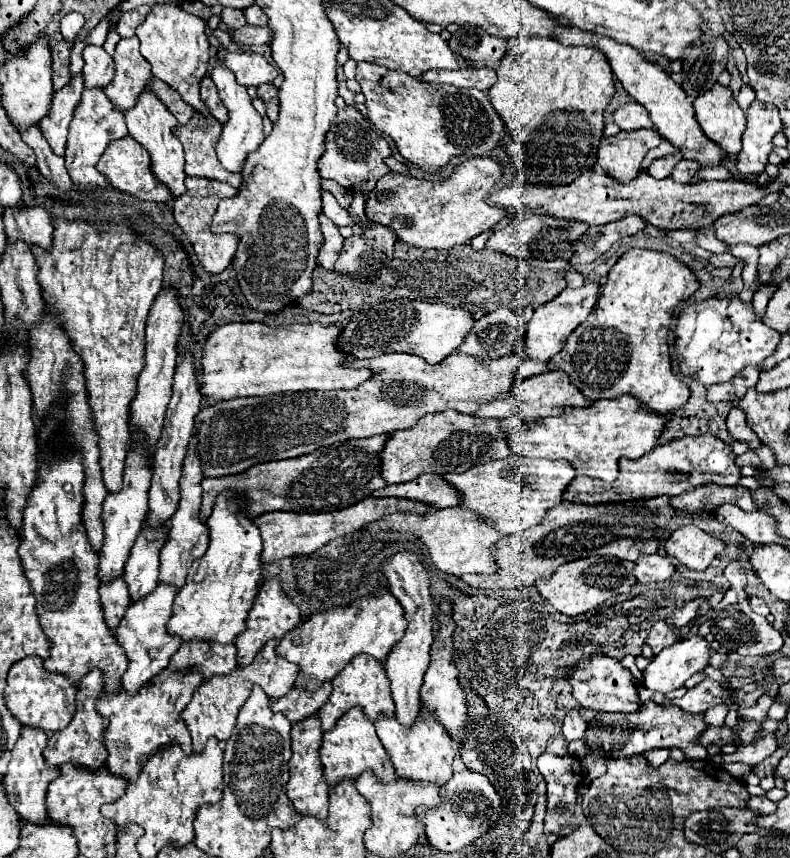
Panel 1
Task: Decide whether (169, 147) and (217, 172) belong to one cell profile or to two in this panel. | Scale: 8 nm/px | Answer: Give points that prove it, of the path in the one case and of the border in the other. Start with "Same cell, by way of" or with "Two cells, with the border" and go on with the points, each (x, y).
Two cells, with the border (178, 125), (172, 131), (184, 148), (184, 171), (186, 177)

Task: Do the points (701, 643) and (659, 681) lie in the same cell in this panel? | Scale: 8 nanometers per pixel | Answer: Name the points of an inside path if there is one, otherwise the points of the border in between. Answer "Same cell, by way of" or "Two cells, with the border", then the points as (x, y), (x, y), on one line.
Same cell, by way of (672, 670)

